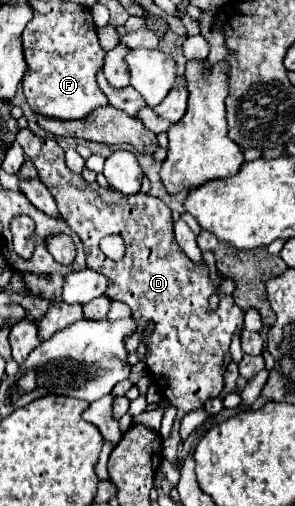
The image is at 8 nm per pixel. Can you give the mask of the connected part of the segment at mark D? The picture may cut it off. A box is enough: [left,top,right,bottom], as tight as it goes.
[18,128,244,466]

